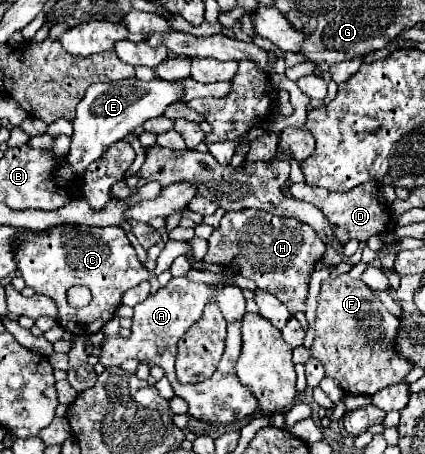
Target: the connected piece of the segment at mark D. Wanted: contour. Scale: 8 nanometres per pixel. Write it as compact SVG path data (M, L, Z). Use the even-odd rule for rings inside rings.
M294 183L290 185L290 193L296 199L308 201L316 207L320 207L324 211L324 215L328 215L330 223L334 225L334 235L338 241L348 243L350 239L358 239L358 241L366 241L372 235L382 235L388 229L390 223L390 211L384 203L380 203L374 193L376 193L378 185L376 183L364 183L364 187L354 187L348 193L334 193L328 189L320 189L320 187L310 187L306 183Z

